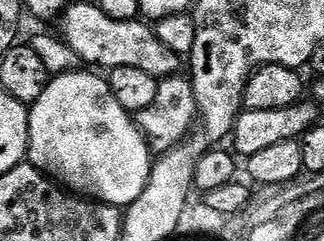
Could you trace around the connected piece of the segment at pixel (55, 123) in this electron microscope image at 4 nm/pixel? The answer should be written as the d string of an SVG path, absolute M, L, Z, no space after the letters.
M77 70L62 72L49 79L46 90L42 90L42 98L38 98L38 102L31 105L28 113L26 160L67 191L124 210L134 203L142 190L146 190L146 182L152 173L154 153L141 134L139 124L118 102L118 98L114 98L107 79L103 75L95 74L100 75L92 70Z

